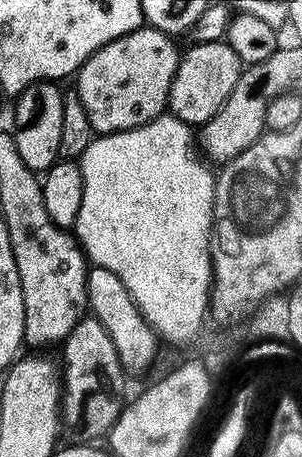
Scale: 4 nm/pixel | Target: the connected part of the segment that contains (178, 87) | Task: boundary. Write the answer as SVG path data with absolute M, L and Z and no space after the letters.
M225 40L199 43L189 46L190 50L180 55L177 71L169 86L168 113L183 120L190 128L204 127L223 108L239 80L243 63L235 49Z

